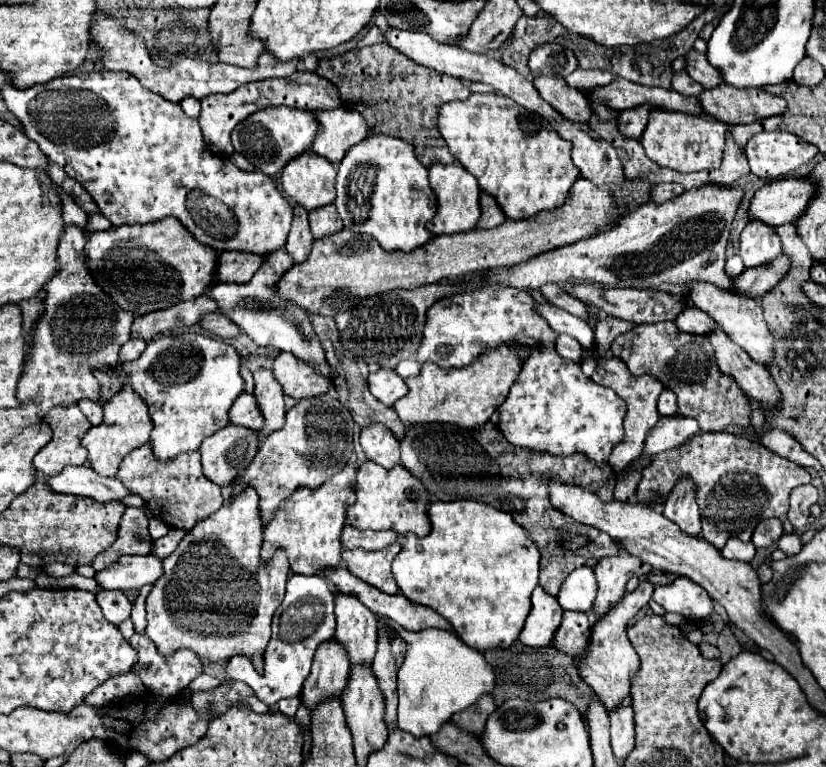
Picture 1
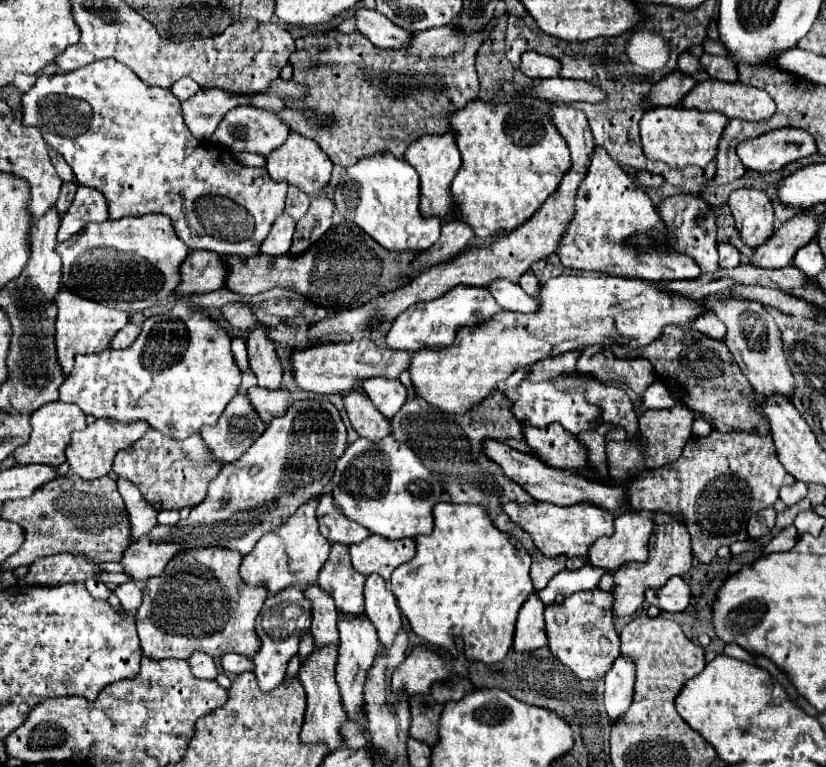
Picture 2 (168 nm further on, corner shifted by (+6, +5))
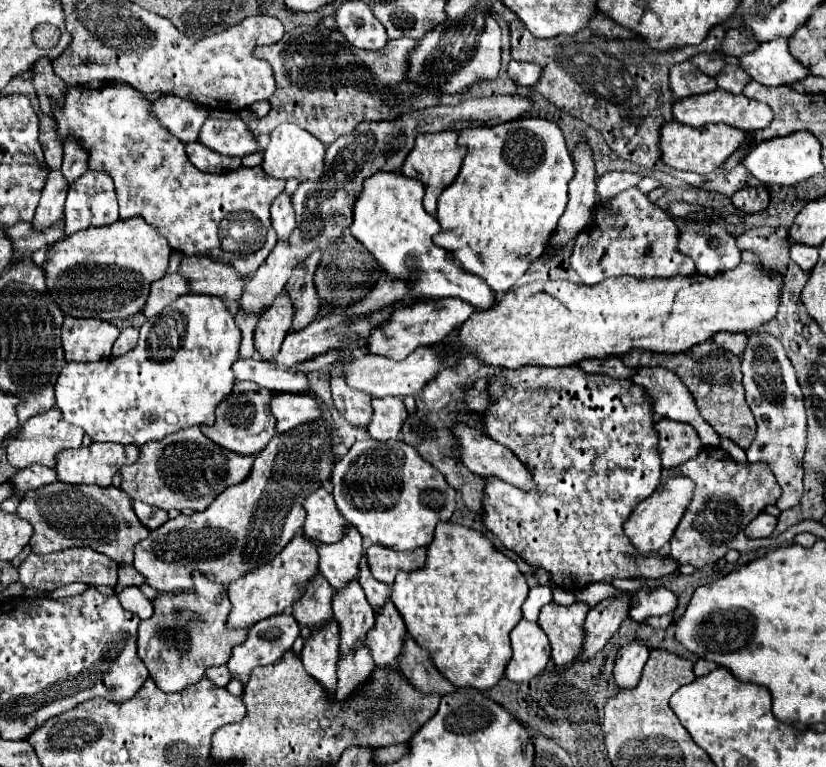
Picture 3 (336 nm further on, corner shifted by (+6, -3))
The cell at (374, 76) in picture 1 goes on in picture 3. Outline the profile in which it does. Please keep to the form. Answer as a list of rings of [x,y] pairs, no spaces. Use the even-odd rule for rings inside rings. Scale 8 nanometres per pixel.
[[[300,25],[284,35],[284,39],[270,47],[258,47],[256,57],[266,59],[276,77],[276,93],[268,99],[272,111],[258,121],[256,135],[270,135],[280,123],[294,123],[314,137],[318,137],[326,147],[334,143],[338,137],[352,133],[364,121],[392,121],[408,111],[420,111],[430,105],[440,105],[442,95],[438,89],[432,89],[430,95],[426,91],[418,91],[418,83],[408,79],[408,55],[416,47],[414,39],[400,37],[388,41],[388,45],[380,51],[364,51],[356,49],[340,35],[340,31],[330,31],[324,25]]]

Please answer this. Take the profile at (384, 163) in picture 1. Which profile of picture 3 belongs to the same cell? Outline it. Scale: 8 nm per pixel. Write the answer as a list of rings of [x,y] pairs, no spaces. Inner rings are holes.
[[[380,171],[376,175],[364,179],[362,191],[358,193],[354,207],[352,207],[352,213],[354,213],[354,221],[350,227],[352,235],[374,255],[374,259],[388,273],[388,277],[402,277],[410,283],[410,295],[420,295],[422,299],[460,297],[466,303],[470,303],[472,307],[476,307],[478,311],[492,309],[496,303],[496,293],[492,291],[492,287],[488,287],[488,283],[484,283],[478,275],[472,275],[472,273],[464,271],[460,265],[448,261],[446,249],[438,247],[432,241],[432,235],[440,231],[440,223],[424,211],[422,197],[424,197],[424,185],[418,179],[404,177],[398,171],[386,171],[386,173]]]

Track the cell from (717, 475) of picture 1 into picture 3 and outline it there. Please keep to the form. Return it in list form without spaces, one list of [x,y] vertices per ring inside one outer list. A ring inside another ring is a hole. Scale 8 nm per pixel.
[[[702,447],[700,455],[688,459],[676,469],[664,469],[660,487],[672,477],[688,477],[694,483],[694,495],[690,507],[686,509],[676,533],[670,539],[670,555],[680,565],[694,565],[696,569],[714,565],[730,549],[748,553],[768,545],[764,539],[748,539],[744,527],[756,519],[760,511],[768,505],[774,505],[780,497],[780,483],[772,475],[772,469],[766,463],[738,463],[728,457],[720,447]]]

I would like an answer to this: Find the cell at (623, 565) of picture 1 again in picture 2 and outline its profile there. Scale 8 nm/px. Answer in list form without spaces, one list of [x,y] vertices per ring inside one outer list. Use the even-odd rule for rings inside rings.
[[[624,513],[614,521],[614,529],[612,537],[600,537],[590,547],[590,565],[614,571],[628,561],[648,559],[648,539],[654,533],[648,513]]]

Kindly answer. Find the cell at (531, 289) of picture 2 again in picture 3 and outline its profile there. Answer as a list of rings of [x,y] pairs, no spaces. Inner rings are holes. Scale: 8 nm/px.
[[[520,117],[520,119],[514,119],[514,121],[506,121],[506,123],[496,123],[496,125],[484,125],[484,127],[468,127],[468,129],[462,129],[460,131],[460,137],[458,137],[458,143],[460,145],[466,145],[466,157],[464,157],[464,163],[462,163],[462,169],[458,173],[458,177],[454,179],[454,183],[450,187],[446,187],[442,191],[442,195],[438,197],[438,211],[436,211],[436,219],[442,227],[440,233],[434,235],[434,243],[438,243],[440,247],[448,249],[454,253],[454,257],[462,263],[462,267],[468,271],[468,273],[474,273],[478,277],[482,277],[498,295],[506,295],[510,289],[516,287],[516,279],[520,279],[528,265],[538,259],[542,253],[544,253],[544,247],[550,239],[550,235],[554,233],[556,225],[558,225],[558,219],[562,217],[564,209],[566,209],[566,203],[568,203],[568,183],[574,175],[574,163],[572,163],[572,155],[564,143],[564,137],[562,137],[562,131],[560,127],[554,123],[554,121],[548,121],[548,119],[540,119],[540,117]]]

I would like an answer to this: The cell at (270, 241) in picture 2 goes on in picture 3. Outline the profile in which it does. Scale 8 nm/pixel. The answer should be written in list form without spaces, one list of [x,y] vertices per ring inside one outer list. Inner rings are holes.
[[[286,193],[276,197],[270,211],[272,211],[272,227],[278,235],[278,241],[288,241],[294,229],[294,209],[290,197]]]

